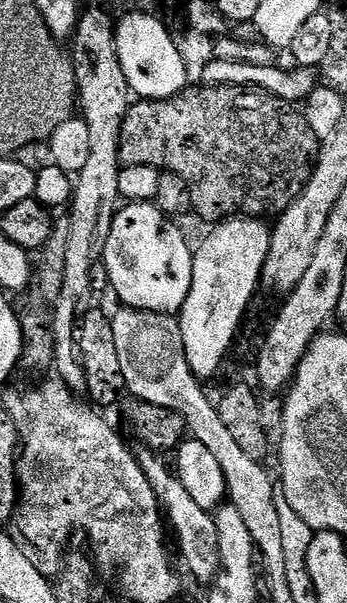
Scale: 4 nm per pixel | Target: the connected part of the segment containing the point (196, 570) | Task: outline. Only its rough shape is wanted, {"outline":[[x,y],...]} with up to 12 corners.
{"outline":[[143,448],[137,457],[179,541],[188,572],[219,577],[217,524],[178,473]]}

